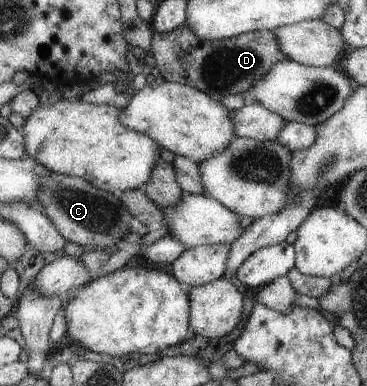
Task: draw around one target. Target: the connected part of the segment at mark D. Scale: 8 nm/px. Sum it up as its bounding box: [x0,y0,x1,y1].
[151,23,288,100]

